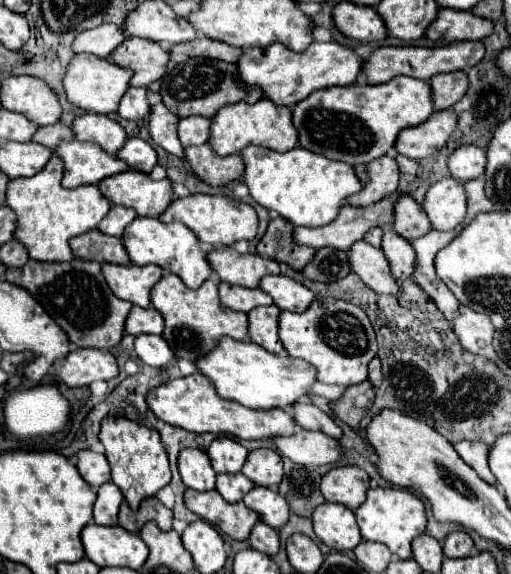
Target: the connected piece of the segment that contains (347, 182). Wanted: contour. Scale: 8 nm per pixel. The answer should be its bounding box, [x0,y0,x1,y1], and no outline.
[240,146,364,226]

